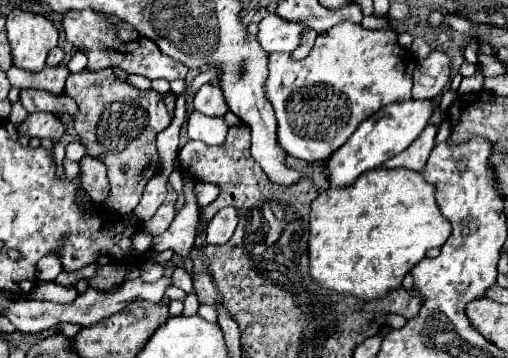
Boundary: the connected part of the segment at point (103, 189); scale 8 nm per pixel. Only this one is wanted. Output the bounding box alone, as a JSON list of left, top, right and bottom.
[81,157,109,203]

